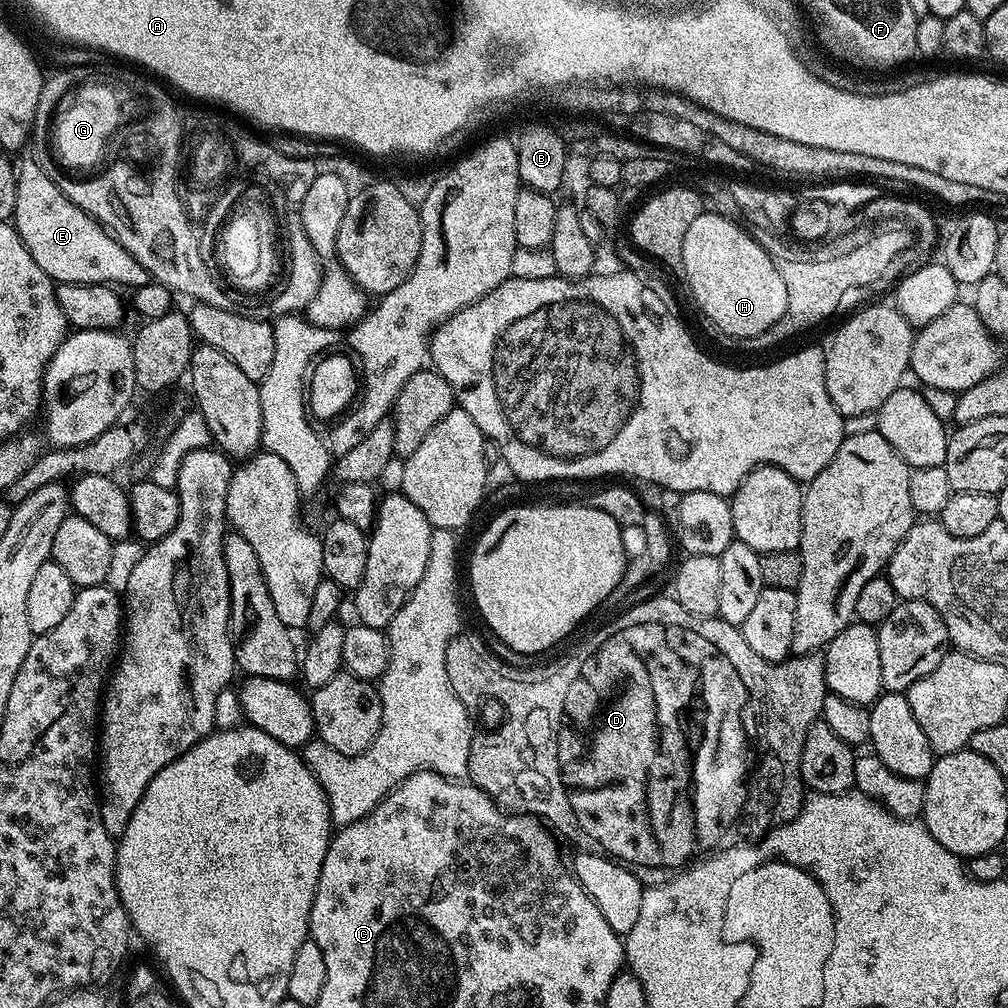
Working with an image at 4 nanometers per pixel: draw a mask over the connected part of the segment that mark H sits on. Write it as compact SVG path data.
M705 210L690 230L686 230L686 242L682 242L682 275L688 279L688 288L696 299L704 316L724 336L750 337L762 334L773 326L788 305L786 286L782 274L772 259L743 232L732 220L715 216Z

